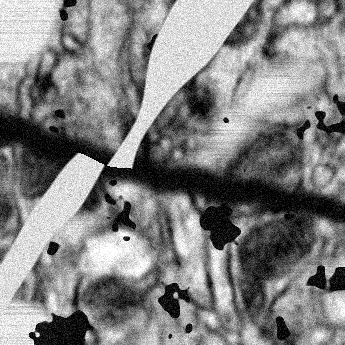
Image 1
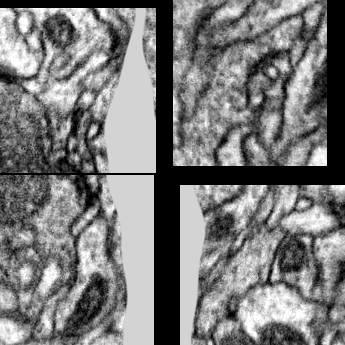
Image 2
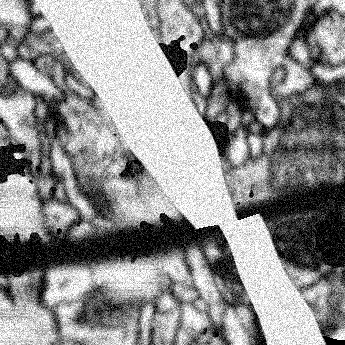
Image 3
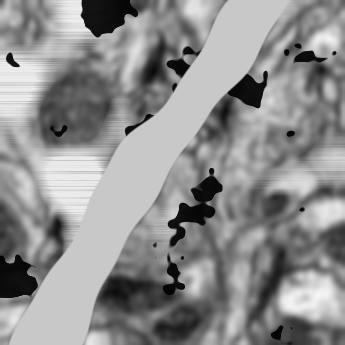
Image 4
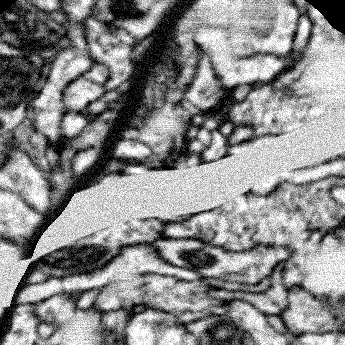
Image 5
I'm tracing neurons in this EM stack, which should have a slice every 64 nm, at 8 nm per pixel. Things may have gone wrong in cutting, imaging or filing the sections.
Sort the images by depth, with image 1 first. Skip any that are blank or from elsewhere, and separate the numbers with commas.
1, 3, 4, 5, 2

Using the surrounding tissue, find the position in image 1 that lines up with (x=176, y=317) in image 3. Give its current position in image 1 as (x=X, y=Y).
(x=193, y=338)

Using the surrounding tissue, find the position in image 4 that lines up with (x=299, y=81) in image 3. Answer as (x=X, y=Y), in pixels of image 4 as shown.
(x=101, y=61)

